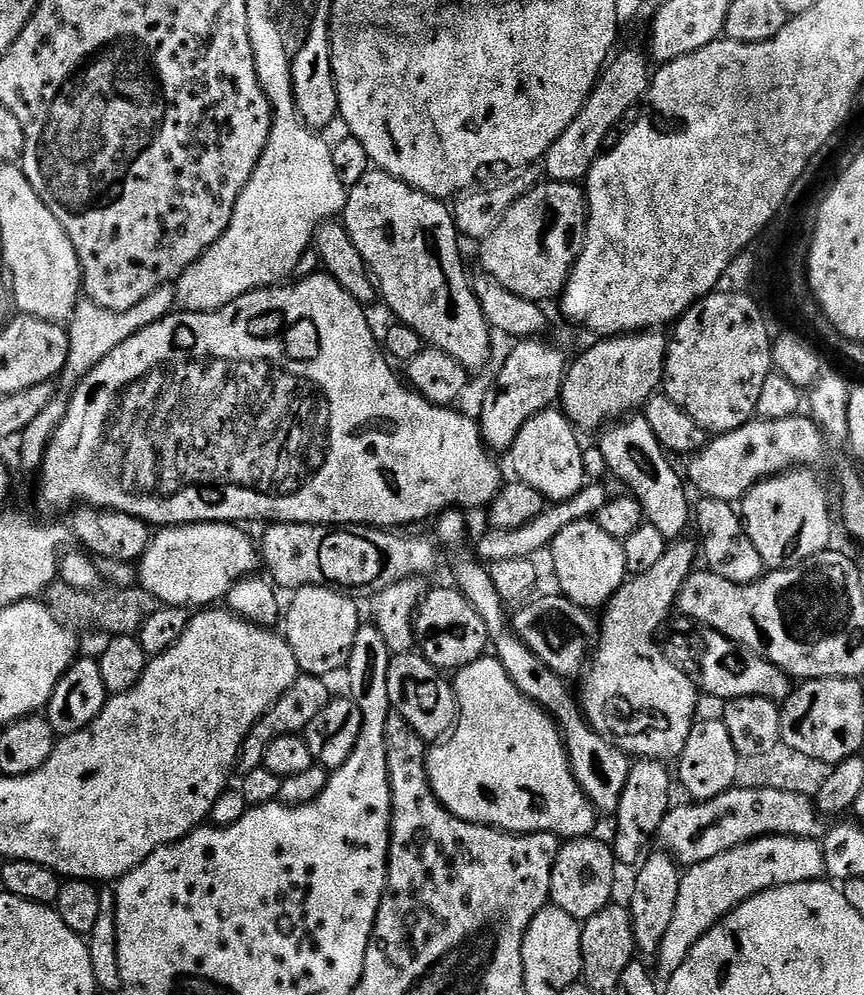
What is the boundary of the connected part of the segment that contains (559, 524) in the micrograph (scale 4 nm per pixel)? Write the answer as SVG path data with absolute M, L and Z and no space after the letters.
M585 483L584 488L578 490L578 494L574 494L574 498L561 500L545 507L543 514L526 522L526 526L488 530L488 533L480 540L479 559L491 565L494 562L502 562L502 558L522 558L523 556L532 558L536 551L547 549L552 540L558 538L558 534L562 534L562 530L566 530L566 526L579 520L593 519L596 513L602 510L602 506L608 504L609 499L610 493L608 493L606 485Z

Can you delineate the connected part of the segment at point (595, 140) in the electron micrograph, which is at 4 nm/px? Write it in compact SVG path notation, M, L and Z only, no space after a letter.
M624 52L621 56L616 54L611 57L610 63L596 81L590 98L582 106L578 118L574 118L574 122L566 126L566 130L556 139L554 146L550 146L550 150L544 155L542 163L548 180L567 184L587 181L588 171L609 143L608 135L611 134L612 127L639 100L643 101L647 97L650 87L650 60L645 53L644 56L640 52Z

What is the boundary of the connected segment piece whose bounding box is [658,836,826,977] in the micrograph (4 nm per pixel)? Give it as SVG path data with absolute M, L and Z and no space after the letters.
M762 836L726 854L718 854L718 858L710 858L710 862L691 865L680 877L674 922L670 922L658 953L663 975L675 974L693 946L742 902L771 888L821 879L825 872L823 847L815 839L802 836Z

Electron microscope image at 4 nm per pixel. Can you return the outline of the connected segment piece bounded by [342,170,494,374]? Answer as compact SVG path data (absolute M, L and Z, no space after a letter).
M370 170L358 183L348 188L342 223L354 246L358 246L358 254L362 254L368 263L379 295L388 303L389 310L396 315L395 319L399 323L410 326L431 347L462 362L469 373L476 374L479 368L487 366L494 332L488 327L486 314L482 314L482 306L472 289L470 272L464 269L456 224L452 220L449 205L443 199L427 196L388 172Z

